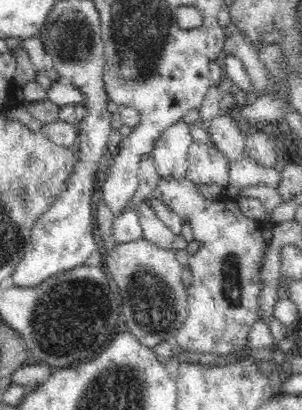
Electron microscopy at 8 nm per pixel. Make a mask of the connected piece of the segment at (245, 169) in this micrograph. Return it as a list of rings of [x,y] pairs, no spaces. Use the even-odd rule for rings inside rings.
[[[249,157],[242,161],[230,162],[228,174],[226,192],[232,199],[238,198],[238,190],[256,186],[256,184],[266,184],[277,188],[281,179],[281,173],[278,170],[265,168]]]

